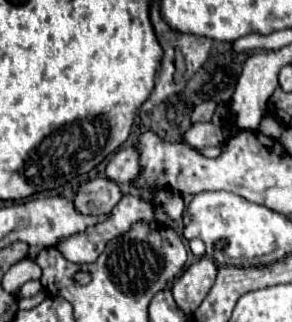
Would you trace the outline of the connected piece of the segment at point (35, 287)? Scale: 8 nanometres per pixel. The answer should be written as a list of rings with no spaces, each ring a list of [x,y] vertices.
[[[28,281],[24,283],[20,289],[18,289],[18,299],[26,299],[26,297],[34,297],[42,291],[42,285],[40,281]]]

